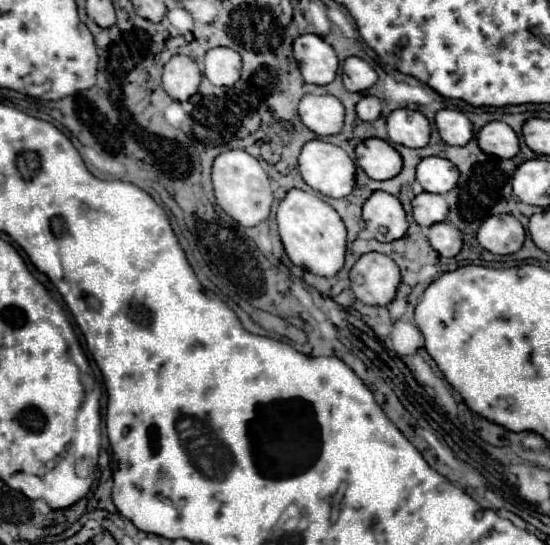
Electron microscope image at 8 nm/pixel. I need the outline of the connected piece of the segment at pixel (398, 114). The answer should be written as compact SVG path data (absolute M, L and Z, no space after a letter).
M396 109L386 117L388 137L404 147L424 147L430 139L430 123L420 111Z

